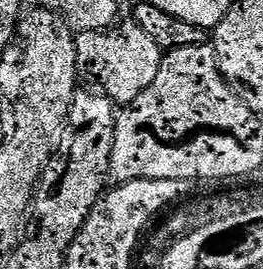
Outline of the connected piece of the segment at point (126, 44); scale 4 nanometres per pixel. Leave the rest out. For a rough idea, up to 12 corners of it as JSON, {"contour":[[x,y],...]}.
{"contour":[[132,19],[75,37],[75,64],[130,105],[164,50]]}

